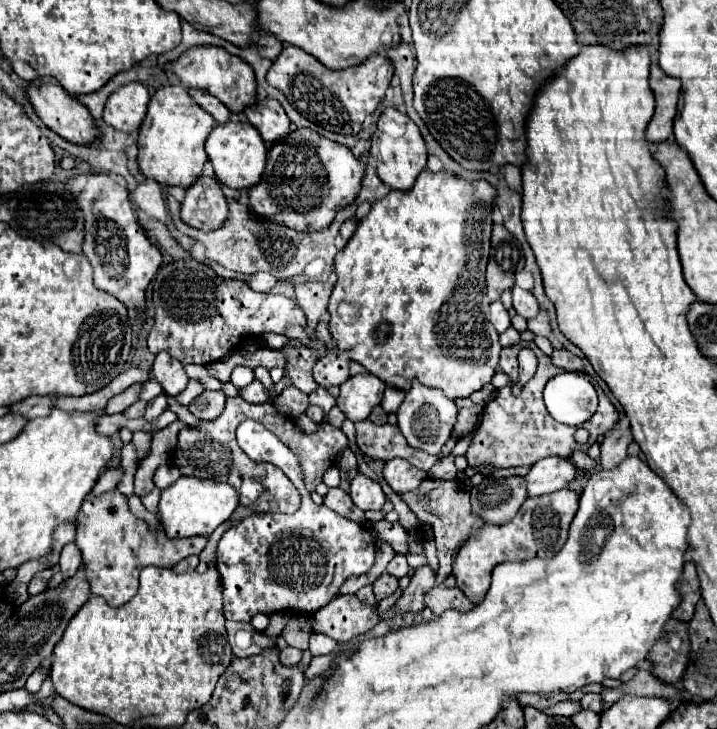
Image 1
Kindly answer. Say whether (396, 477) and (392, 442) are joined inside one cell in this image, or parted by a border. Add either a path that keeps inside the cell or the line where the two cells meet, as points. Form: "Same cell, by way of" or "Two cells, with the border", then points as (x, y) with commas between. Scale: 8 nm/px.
Two cells, with the border (385, 463), (388, 460), (393, 460), (394, 458), (403, 458), (404, 460), (410, 462), (412, 466), (418, 468), (418, 470), (428, 473)

